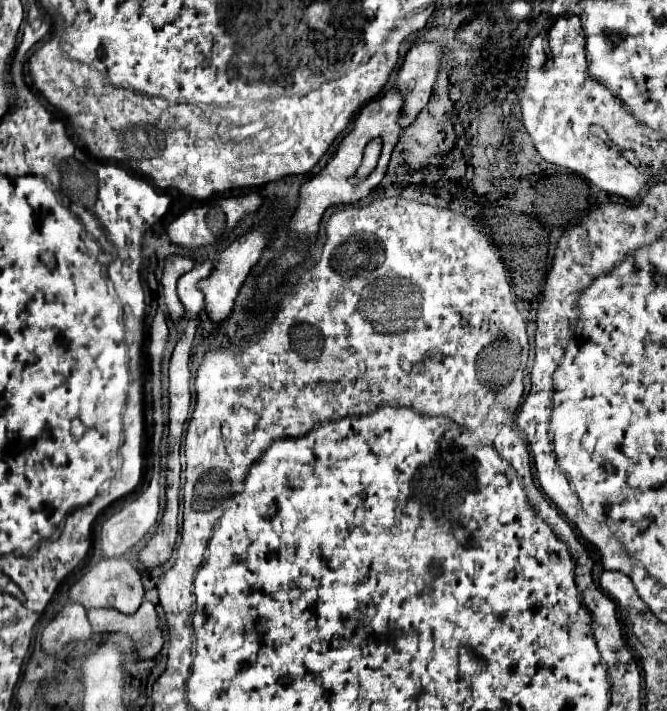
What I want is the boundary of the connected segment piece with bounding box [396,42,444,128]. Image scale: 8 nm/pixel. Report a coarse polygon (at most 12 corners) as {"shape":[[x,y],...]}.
{"shape":[[420,42],[396,80],[406,98],[402,128],[428,104],[444,46]]}

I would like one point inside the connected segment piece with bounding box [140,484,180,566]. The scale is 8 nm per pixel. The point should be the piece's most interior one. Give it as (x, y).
(158, 550)

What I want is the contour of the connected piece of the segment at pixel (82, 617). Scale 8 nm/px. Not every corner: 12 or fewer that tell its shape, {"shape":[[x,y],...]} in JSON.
{"shape":[[68,602],[44,628],[42,648],[56,654],[92,636],[84,606]]}

